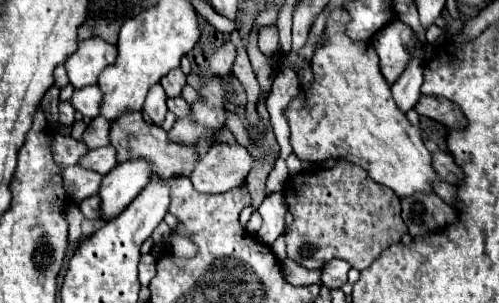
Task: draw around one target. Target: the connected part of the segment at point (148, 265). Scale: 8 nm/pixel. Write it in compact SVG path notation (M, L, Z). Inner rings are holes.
M150 253L142 255L138 271L140 271L140 285L146 287L150 283L150 279L154 277L154 273L156 273L156 259L154 259L154 255L150 255Z

